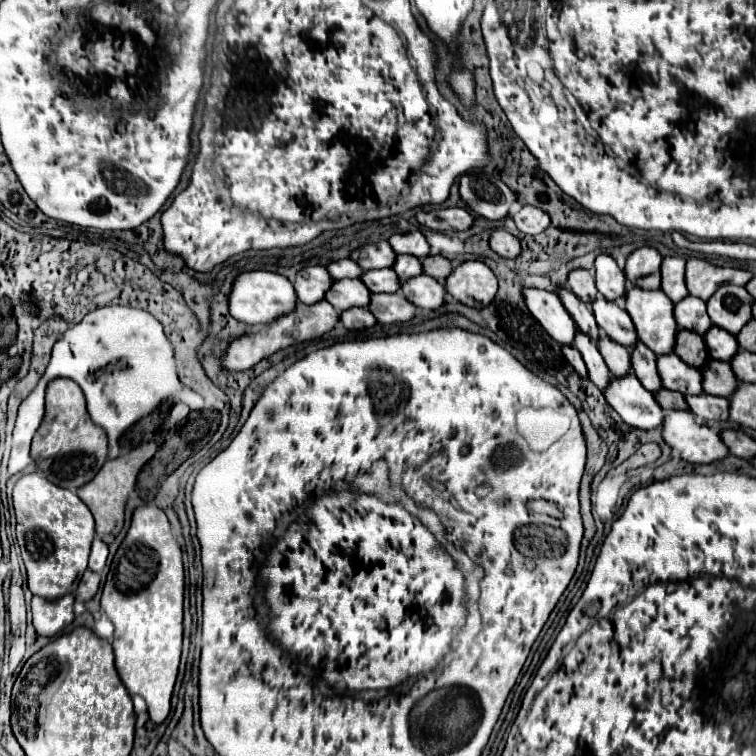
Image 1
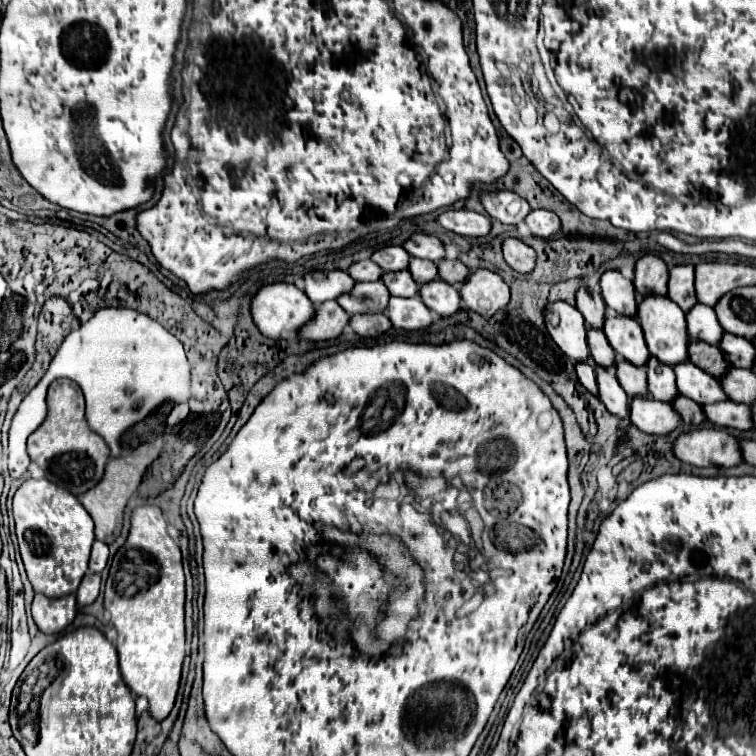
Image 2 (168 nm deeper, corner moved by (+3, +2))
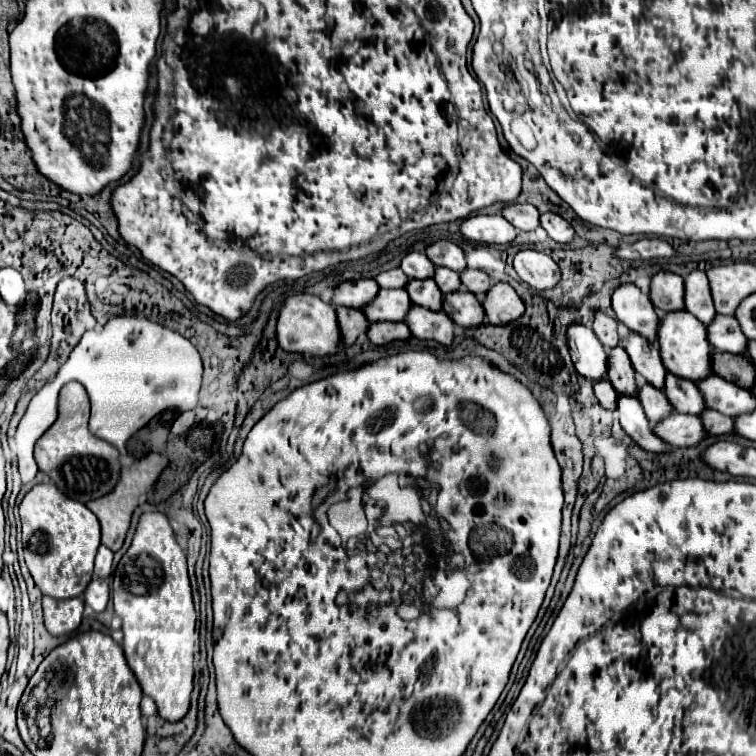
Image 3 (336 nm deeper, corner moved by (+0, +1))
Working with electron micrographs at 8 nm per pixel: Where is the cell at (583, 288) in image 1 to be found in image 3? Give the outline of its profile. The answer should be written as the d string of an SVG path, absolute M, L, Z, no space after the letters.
M597 313L595 315L595 323L593 323L593 331L595 331L597 339L603 343L605 349L617 347L617 343L619 343L617 321L613 317L607 317L605 313Z

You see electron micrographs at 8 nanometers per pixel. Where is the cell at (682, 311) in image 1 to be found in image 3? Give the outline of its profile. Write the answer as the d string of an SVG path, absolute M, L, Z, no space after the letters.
M717 315L715 321L707 327L709 343L717 353L739 353L745 355L747 337L741 333L741 325L735 317Z

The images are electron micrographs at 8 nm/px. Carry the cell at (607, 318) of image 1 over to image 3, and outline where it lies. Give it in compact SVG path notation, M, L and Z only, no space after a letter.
M633 333L629 337L629 343L627 343L625 351L629 353L629 359L631 359L635 371L639 375L643 375L645 381L649 385L653 385L655 389L663 389L667 369L665 369L665 365L661 361L659 347L653 345L653 343L649 343L645 337Z

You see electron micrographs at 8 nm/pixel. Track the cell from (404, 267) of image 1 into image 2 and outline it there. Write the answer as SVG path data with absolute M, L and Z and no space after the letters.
M410 258L410 268L408 272L414 276L416 284L424 284L430 282L434 278L438 278L438 270L436 264L430 260L420 260L420 258Z

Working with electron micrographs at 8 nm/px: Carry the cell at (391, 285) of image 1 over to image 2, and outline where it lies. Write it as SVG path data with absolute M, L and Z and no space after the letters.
M386 272L382 276L382 282L386 284L392 296L412 298L418 294L418 284L412 280L410 272Z

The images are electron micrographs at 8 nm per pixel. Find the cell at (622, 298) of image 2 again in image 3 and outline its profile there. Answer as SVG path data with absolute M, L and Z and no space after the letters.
M621 285L613 293L613 311L621 323L625 323L633 333L657 343L659 317L647 295L641 293L637 285Z

